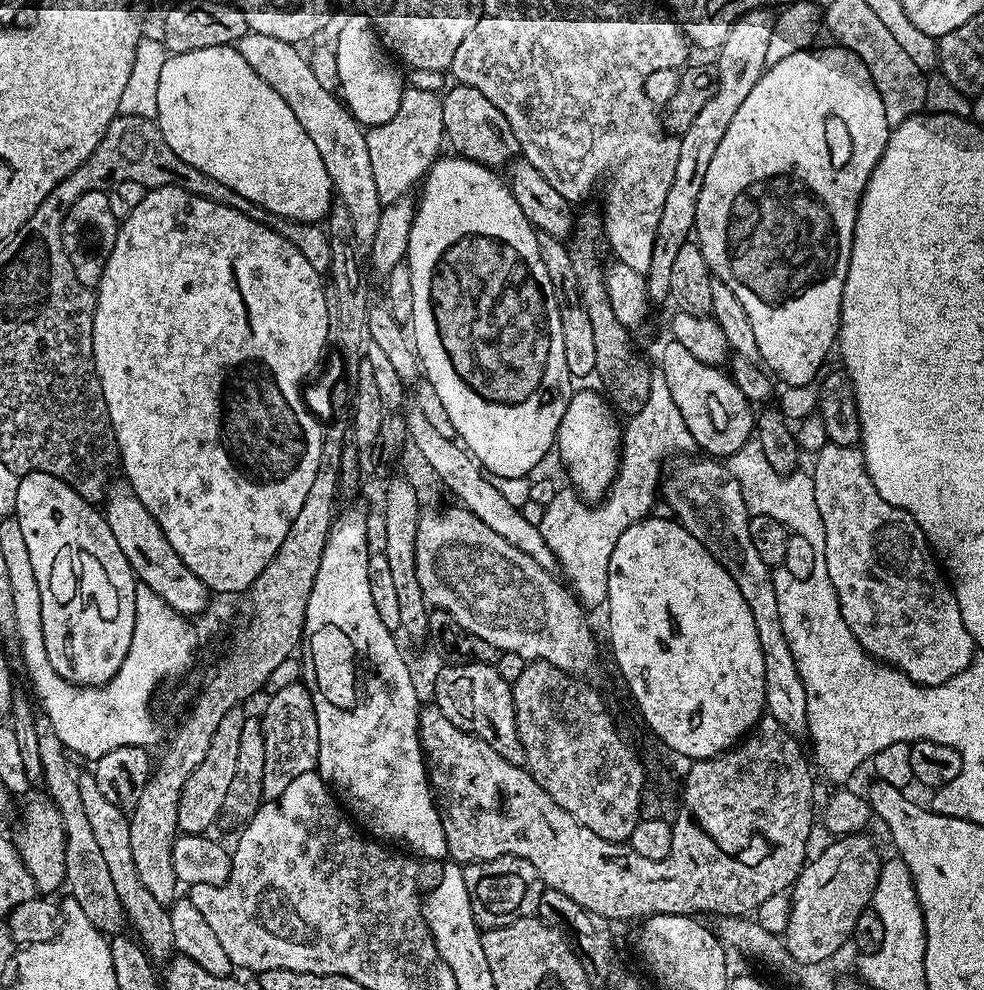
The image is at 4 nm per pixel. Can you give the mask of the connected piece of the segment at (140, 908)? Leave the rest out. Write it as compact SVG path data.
M79 773L79 796L83 809L86 813L86 820L94 832L94 838L101 847L102 858L111 872L111 881L114 882L114 890L119 896L121 909L127 914L129 921L138 928L160 928L168 923L168 915L165 905L160 904L154 894L142 884L138 878L137 866L134 864L133 851L130 847L130 828L127 813L112 802L102 797L102 790L98 789L97 780L93 773Z

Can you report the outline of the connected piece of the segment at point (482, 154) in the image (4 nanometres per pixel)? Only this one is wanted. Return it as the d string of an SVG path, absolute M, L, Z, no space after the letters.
M456 84L448 93L443 93L442 122L447 143L452 144L451 151L466 160L473 160L485 167L500 170L500 167L511 165L521 155L518 138L514 138L514 130L510 130L510 122L506 122L506 114L482 94L474 86Z

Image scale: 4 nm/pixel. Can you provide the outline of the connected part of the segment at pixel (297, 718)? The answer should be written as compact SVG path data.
M297 682L271 693L264 708L264 717L258 720L264 739L264 796L275 798L298 778L298 774L313 771L318 758L318 724L312 705L312 693Z

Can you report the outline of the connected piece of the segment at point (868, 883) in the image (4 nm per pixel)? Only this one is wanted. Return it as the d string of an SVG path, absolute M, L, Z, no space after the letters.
M864 834L841 835L833 839L833 844L825 852L820 852L805 863L804 870L797 878L795 887L791 889L792 909L788 919L788 928L782 934L788 945L788 955L797 965L819 962L851 940L854 922L858 922L858 914L873 903L876 884L882 879L880 873L880 856L876 848Z

